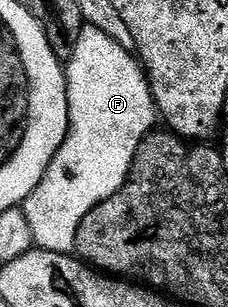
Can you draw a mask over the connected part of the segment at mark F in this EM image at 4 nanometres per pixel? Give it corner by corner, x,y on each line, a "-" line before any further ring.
84,26
78,37
78,45
74,45
72,58
67,60
66,74
68,135
62,141
58,153
54,153
54,161
50,161
42,181
22,204
26,221
30,223
33,244
39,250
57,251
60,255
75,252
76,230
86,213
122,189
130,173
134,153
138,153
138,145
142,145
142,141
158,123
156,102
152,100
148,77
144,74
139,58
133,52
122,49
114,37
106,37
102,29

